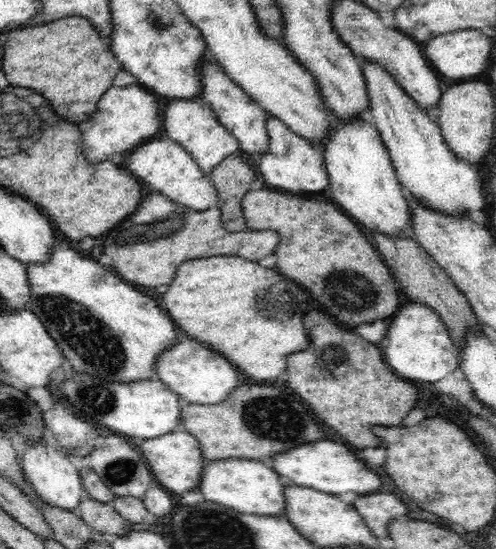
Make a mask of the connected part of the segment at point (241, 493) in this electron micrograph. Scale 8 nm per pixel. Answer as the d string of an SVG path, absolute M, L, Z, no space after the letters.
M232 458L223 461L205 462L205 472L203 472L203 482L197 490L197 494L205 496L209 502L233 508L241 514L259 514L259 516L279 516L286 512L286 484L281 481L281 475L273 468L265 466L261 461L254 461L246 458Z

